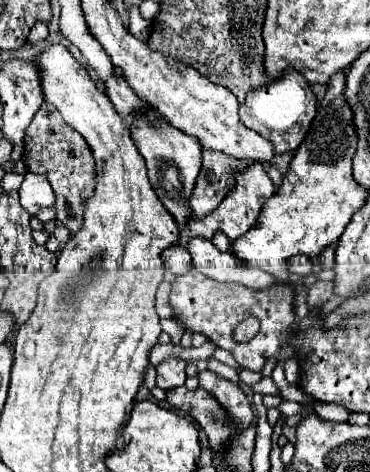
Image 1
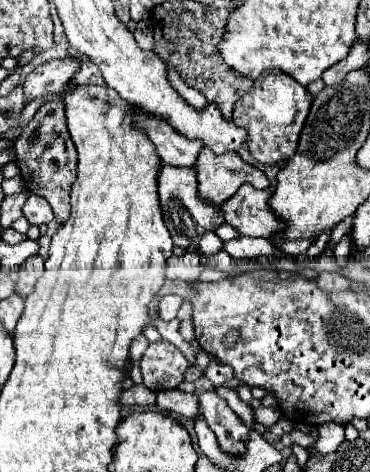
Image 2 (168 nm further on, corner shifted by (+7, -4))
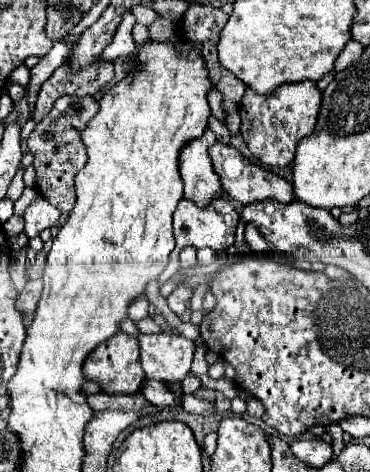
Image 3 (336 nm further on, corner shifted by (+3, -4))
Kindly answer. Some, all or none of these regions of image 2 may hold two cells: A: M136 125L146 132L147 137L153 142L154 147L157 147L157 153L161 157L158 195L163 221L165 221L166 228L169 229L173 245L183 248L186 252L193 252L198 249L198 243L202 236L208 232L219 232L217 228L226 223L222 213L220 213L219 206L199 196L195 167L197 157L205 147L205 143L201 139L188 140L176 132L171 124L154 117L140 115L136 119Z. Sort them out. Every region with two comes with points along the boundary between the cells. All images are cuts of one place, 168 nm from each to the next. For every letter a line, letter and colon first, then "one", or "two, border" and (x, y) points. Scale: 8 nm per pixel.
A: two, border (162, 163), (168, 163), (176, 167), (194, 168)

